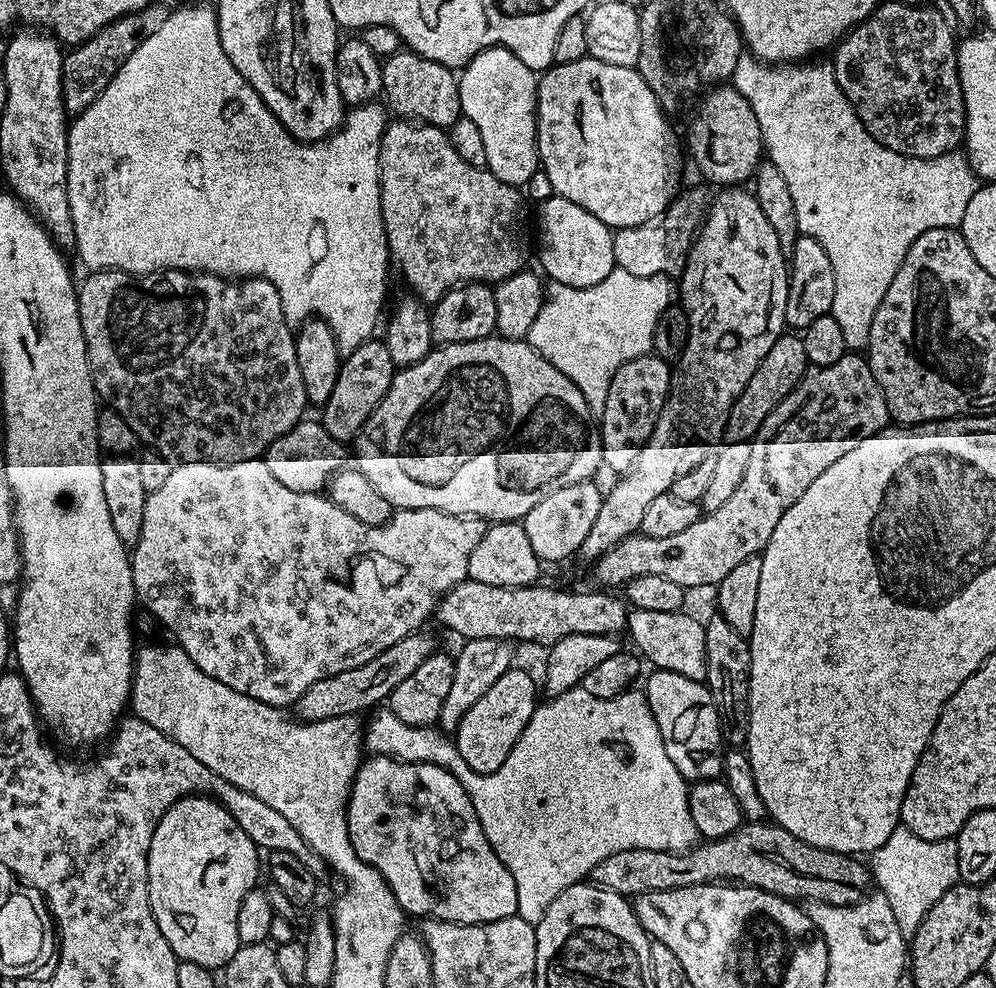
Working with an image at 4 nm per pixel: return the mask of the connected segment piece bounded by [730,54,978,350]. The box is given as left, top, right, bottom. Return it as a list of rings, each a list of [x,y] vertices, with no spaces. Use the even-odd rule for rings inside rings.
[[[744,54],[734,70],[730,84],[741,92],[742,97],[746,98],[751,109],[754,110],[758,126],[761,127],[761,138],[763,147],[766,149],[767,159],[775,164],[786,178],[786,184],[790,188],[790,195],[794,202],[794,211],[797,215],[799,235],[814,238],[814,242],[818,242],[818,246],[822,246],[822,250],[826,250],[826,258],[830,258],[830,266],[834,270],[834,302],[830,314],[834,318],[834,322],[838,322],[838,326],[842,326],[842,338],[846,338],[846,346],[849,350],[864,350],[868,347],[870,326],[874,322],[874,314],[878,310],[894,274],[898,274],[898,266],[902,266],[902,258],[906,258],[906,250],[910,250],[910,246],[916,241],[918,234],[922,234],[926,230],[934,230],[935,228],[959,229],[962,218],[966,214],[966,206],[970,206],[970,198],[974,198],[976,193],[978,177],[976,171],[969,164],[967,155],[960,150],[947,152],[938,158],[923,160],[913,156],[903,156],[886,146],[882,146],[882,142],[878,142],[865,130],[855,108],[852,107],[852,103],[848,101],[846,94],[842,94],[836,81],[836,71],[832,69],[831,63],[812,63],[816,62],[793,62],[777,66],[765,64],[751,54]]]

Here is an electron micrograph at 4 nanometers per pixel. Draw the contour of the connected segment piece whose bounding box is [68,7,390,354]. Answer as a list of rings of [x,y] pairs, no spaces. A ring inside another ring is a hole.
[[[177,7],[166,18],[166,22],[162,22],[162,27],[154,30],[154,34],[150,34],[150,38],[146,38],[146,42],[142,42],[134,54],[130,54],[128,61],[120,65],[99,98],[71,121],[68,130],[68,197],[76,235],[75,251],[80,252],[80,260],[88,270],[143,274],[178,268],[181,272],[211,272],[214,276],[225,278],[269,280],[274,290],[278,290],[278,298],[282,298],[282,310],[289,322],[319,318],[331,328],[332,337],[341,353],[358,350],[358,346],[373,339],[375,332],[372,331],[380,320],[384,283],[388,280],[390,269],[388,239],[380,213],[380,139],[386,119],[385,109],[380,109],[378,105],[373,102],[353,107],[344,123],[327,140],[296,140],[282,126],[282,122],[274,118],[254,86],[250,86],[250,82],[238,74],[230,58],[226,58],[220,45],[215,11],[211,7]]]

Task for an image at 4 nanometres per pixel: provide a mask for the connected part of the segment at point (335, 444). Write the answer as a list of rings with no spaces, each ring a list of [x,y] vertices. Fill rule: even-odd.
[[[305,418],[268,447],[263,461],[270,474],[274,474],[274,478],[278,478],[278,482],[282,482],[286,490],[323,493],[341,467],[340,459],[344,456],[344,448],[345,445],[341,441],[326,434],[319,419]]]

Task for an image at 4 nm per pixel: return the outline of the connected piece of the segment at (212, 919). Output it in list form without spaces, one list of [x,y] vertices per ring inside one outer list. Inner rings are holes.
[[[207,794],[186,796],[174,806],[170,806],[170,810],[166,810],[166,814],[161,818],[154,830],[154,838],[150,838],[150,850],[148,851],[148,901],[152,907],[154,918],[158,922],[158,930],[162,930],[162,938],[166,938],[166,942],[170,942],[170,950],[176,955],[177,961],[198,962],[198,966],[220,970],[230,962],[230,958],[234,958],[234,954],[241,946],[238,938],[238,910],[242,907],[242,898],[246,898],[246,894],[250,894],[250,890],[257,887],[259,880],[256,879],[259,876],[262,876],[262,856],[257,849],[256,843],[252,841],[250,834],[246,834],[246,830],[242,830],[242,826],[238,826],[238,822],[234,822],[232,815],[222,807],[218,800],[213,800]]]

